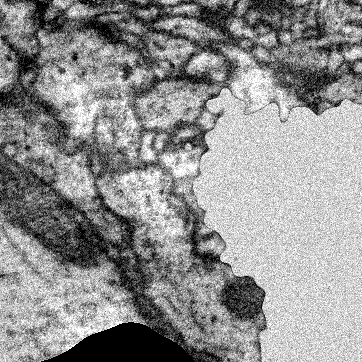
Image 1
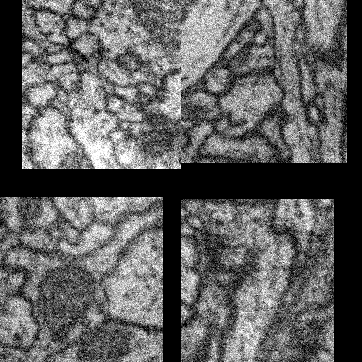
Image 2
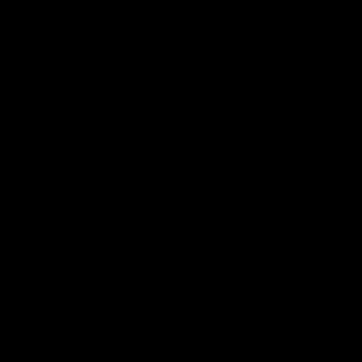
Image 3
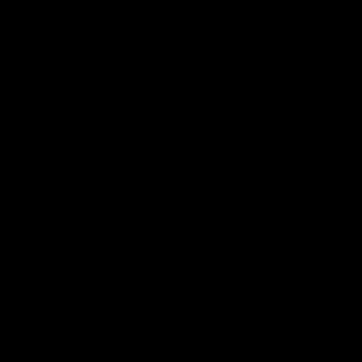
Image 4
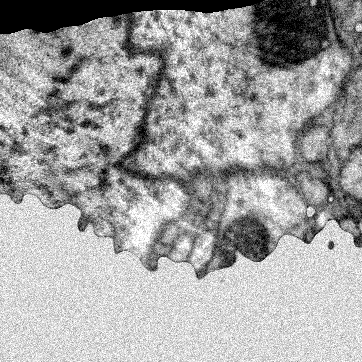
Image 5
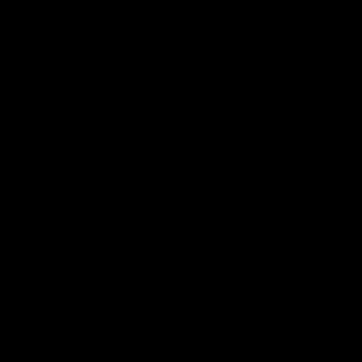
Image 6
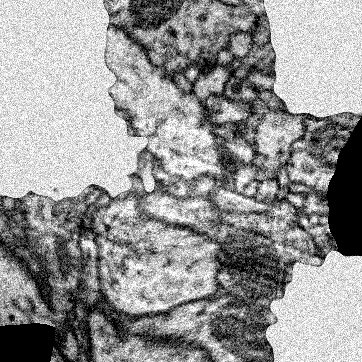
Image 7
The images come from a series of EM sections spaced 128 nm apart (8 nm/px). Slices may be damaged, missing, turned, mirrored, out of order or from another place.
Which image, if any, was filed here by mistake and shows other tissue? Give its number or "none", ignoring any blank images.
5

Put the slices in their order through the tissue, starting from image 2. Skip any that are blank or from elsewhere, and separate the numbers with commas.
2, 7, 1

